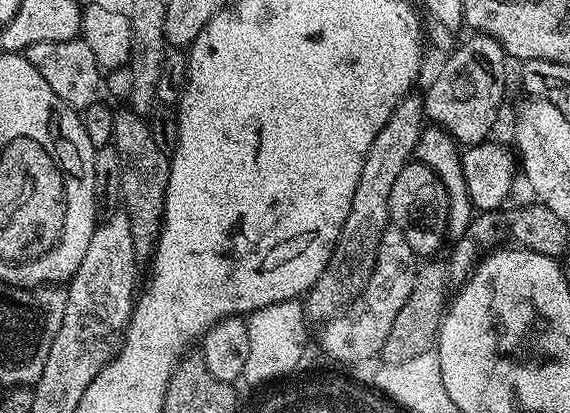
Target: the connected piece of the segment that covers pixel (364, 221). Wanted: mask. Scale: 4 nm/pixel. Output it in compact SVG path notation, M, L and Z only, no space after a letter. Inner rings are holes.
M411 94L400 101L396 110L392 110L392 118L388 118L384 130L376 134L376 142L372 142L364 158L364 170L360 170L360 182L356 182L356 194L352 194L352 206L348 210L348 218L344 218L344 226L334 244L330 261L320 278L305 293L304 309L311 321L325 322L330 317L337 316L366 289L384 230L391 227L388 198L392 198L392 185L396 178L400 178L400 170L411 163L423 127L423 97Z

